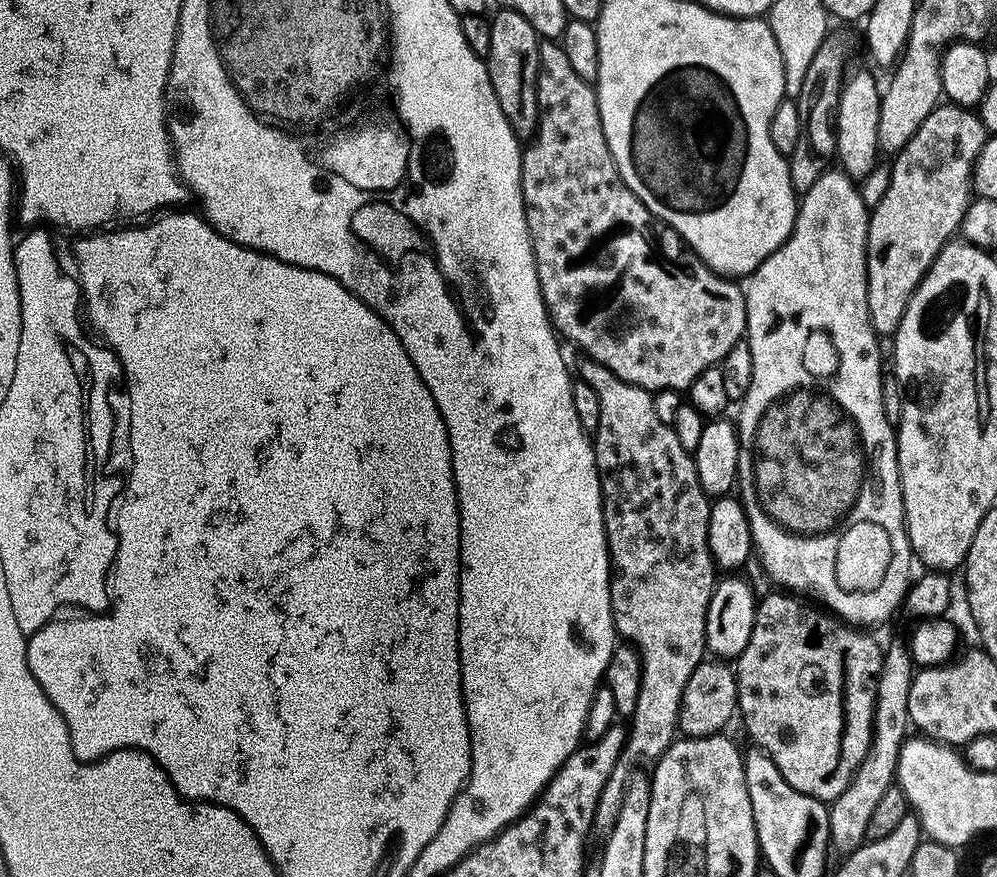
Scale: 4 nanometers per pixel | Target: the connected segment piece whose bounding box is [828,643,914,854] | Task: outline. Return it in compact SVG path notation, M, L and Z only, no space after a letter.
M892 644L884 652L883 668L880 671L879 688L876 691L876 708L873 712L871 748L862 765L855 772L850 786L843 791L829 807L831 845L833 849L847 854L860 846L866 838L868 822L884 792L895 781L897 758L901 746L907 739L910 728L908 718L909 686L912 685L914 663L909 647L905 644Z

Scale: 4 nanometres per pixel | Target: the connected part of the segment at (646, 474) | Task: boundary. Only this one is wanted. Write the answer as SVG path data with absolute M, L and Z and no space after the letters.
M584 358L581 361L580 373L578 373L579 379L584 380L587 386L590 386L591 390L594 390L594 393L597 394L599 409L601 410L601 414L598 417L598 426L594 433L594 439L596 439L596 444L594 440L594 455L596 458L596 470L600 474L600 490L604 493L604 529L608 539L608 554L612 574L612 617L614 618L614 626L617 633L627 643L635 647L640 654L640 661L642 662L642 690L638 690L638 706L632 711L630 717L632 729L630 727L627 729L626 743L622 754L618 758L618 762L614 766L614 770L598 798L598 806L594 810L592 831L597 837L600 835L600 838L605 838L612 832L612 827L618 819L618 812L622 807L623 794L627 790L628 781L633 773L641 767L639 764L643 760L649 760L649 762L659 760L664 755L664 751L671 746L673 740L677 739L678 725L680 723L680 703L682 702L682 694L686 690L686 682L690 682L690 674L694 674L694 670L706 656L707 607L710 606L712 592L715 591L718 583L718 575L716 576L718 567L715 560L712 559L707 542L707 528L711 518L712 504L709 496L700 489L698 470L696 469L693 453L684 449L682 442L678 442L678 434L674 434L672 425L663 424L658 418L658 414L654 414L653 393L649 392L647 388L639 388L622 378L618 378L618 374L614 374L609 368L598 363L597 360Z

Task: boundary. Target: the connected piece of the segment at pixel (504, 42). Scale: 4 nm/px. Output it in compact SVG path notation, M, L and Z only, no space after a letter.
M509 8L497 9L495 16L489 19L490 23L490 48L484 61L487 66L487 73L490 74L491 86L494 87L495 97L498 98L502 112L506 114L512 129L517 137L522 140L529 139L535 135L536 124L539 120L537 110L537 68L538 54L540 53L540 37L534 28L522 14L512 11Z

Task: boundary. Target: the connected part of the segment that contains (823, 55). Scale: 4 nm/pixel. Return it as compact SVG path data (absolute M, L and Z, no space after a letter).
M829 33L814 59L806 70L805 81L796 97L799 106L799 120L803 125L802 132L806 146L808 144L813 154L804 154L805 147L795 148L794 154L788 158L790 168L791 186L798 194L803 194L814 186L821 174L829 167L829 160L836 153L836 114L840 101L840 92L843 88L843 77L846 72L844 60L846 58L846 40L844 37Z

